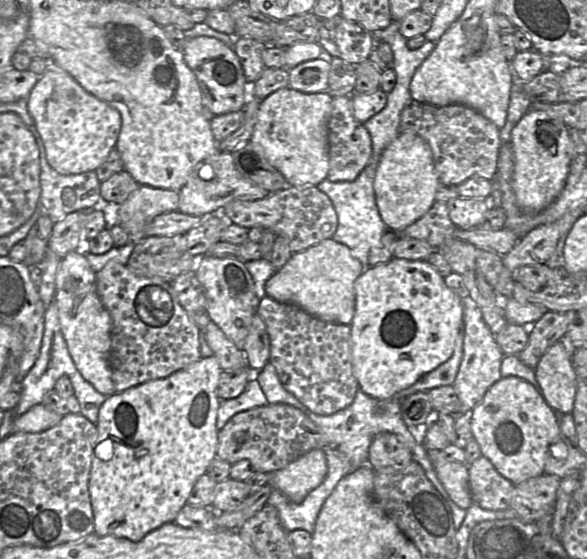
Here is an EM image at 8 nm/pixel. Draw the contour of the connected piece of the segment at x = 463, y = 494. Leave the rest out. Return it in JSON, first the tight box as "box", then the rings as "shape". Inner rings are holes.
{"box":[427,449,473,510],"shape":[[[438,449],[427,450],[427,455],[451,499],[460,508],[467,510],[473,503],[469,485],[469,466],[445,459],[442,451]]]}

